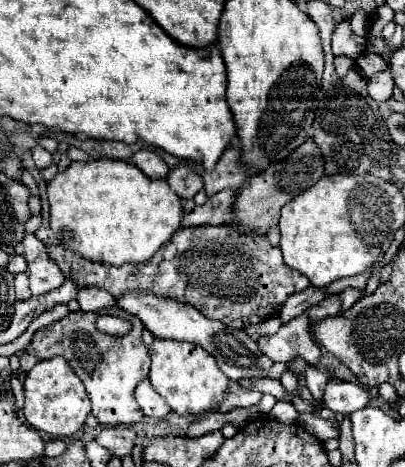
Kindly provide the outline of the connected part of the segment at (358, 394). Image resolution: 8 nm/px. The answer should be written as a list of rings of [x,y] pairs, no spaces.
[[[337,377],[327,381],[327,391],[325,391],[325,405],[327,409],[331,409],[333,413],[343,413],[349,415],[355,409],[363,409],[369,401],[369,397],[375,395],[373,391],[365,391],[361,385],[353,385],[353,383],[345,383],[339,381]]]

